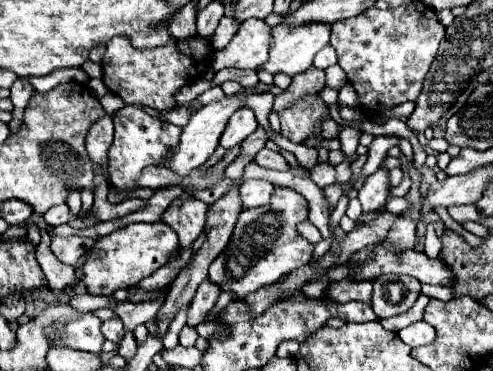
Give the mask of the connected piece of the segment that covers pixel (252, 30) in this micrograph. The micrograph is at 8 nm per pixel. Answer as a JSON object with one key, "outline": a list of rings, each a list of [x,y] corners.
{"outline":[[[248,18],[242,22],[240,30],[234,34],[228,46],[216,52],[216,58],[212,58],[212,68],[216,72],[222,68],[258,70],[268,60],[268,50],[270,26],[264,20]]]}

